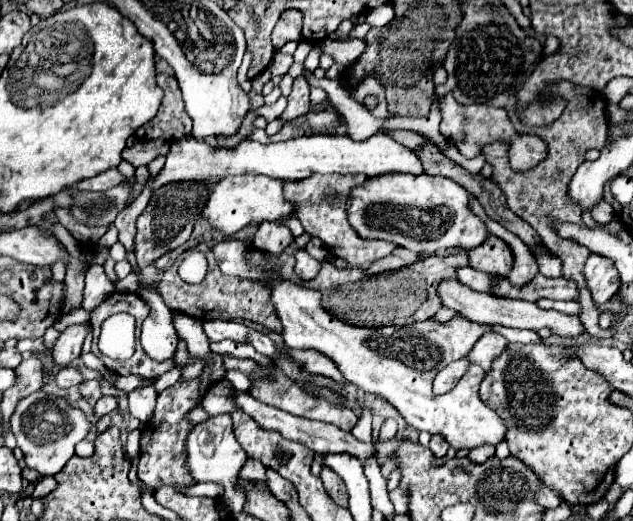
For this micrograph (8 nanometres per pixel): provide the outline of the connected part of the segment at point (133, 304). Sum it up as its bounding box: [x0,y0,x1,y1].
[90,292,150,358]

